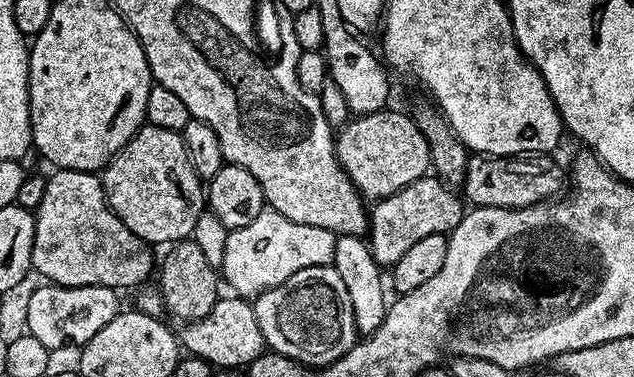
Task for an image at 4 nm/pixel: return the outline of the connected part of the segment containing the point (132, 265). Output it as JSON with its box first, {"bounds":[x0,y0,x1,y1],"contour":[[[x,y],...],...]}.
{"bounds":[32,168,156,290],"contour":[[[67,168],[55,169],[46,179],[45,192],[41,198],[40,206],[35,211],[34,222],[34,236],[32,248],[32,264],[33,271],[42,275],[42,278],[49,283],[62,285],[65,288],[68,286],[88,286],[88,285],[104,285],[115,290],[123,290],[122,288],[135,288],[145,285],[150,276],[153,275],[156,258],[152,256],[153,249],[143,242],[142,239],[137,238],[136,234],[128,230],[128,226],[124,225],[117,214],[110,208],[107,202],[106,192],[103,190],[101,177],[91,172],[68,170]]]}

